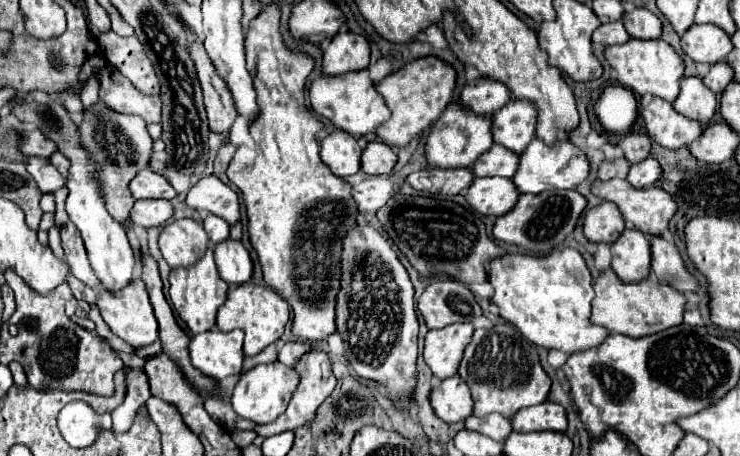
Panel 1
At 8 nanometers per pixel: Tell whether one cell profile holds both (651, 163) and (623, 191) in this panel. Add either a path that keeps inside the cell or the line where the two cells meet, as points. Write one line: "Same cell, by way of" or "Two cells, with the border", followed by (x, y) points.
Two cells, with the border (626, 179), (627, 182), (629, 182), (629, 184), (632, 184), (635, 188), (638, 189), (643, 189), (647, 186), (656, 185)

